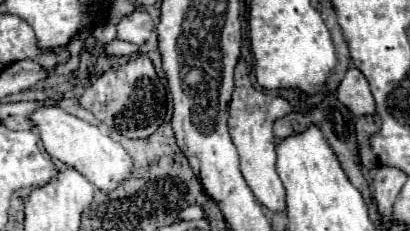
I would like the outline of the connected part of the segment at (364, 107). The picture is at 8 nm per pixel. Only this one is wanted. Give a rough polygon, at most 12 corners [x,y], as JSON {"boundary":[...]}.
{"boundary":[[348,69],[336,97],[356,117],[376,113],[368,81]]}

